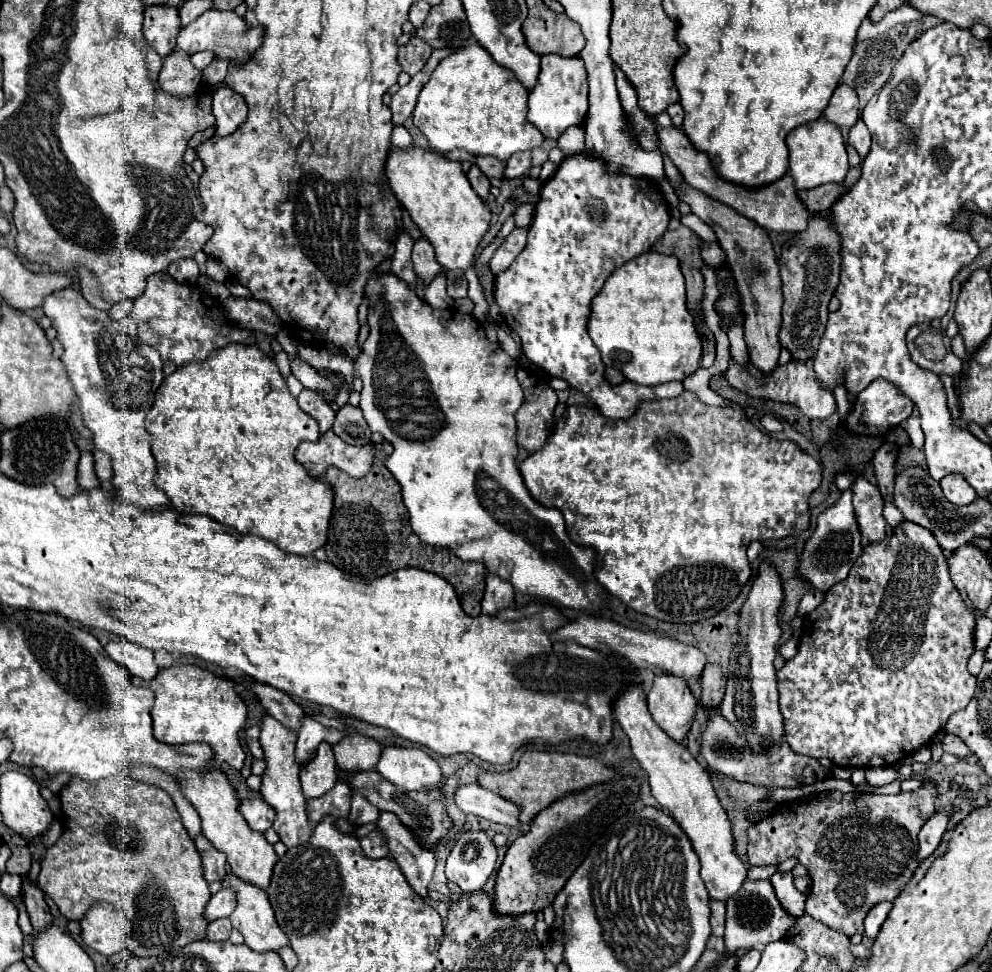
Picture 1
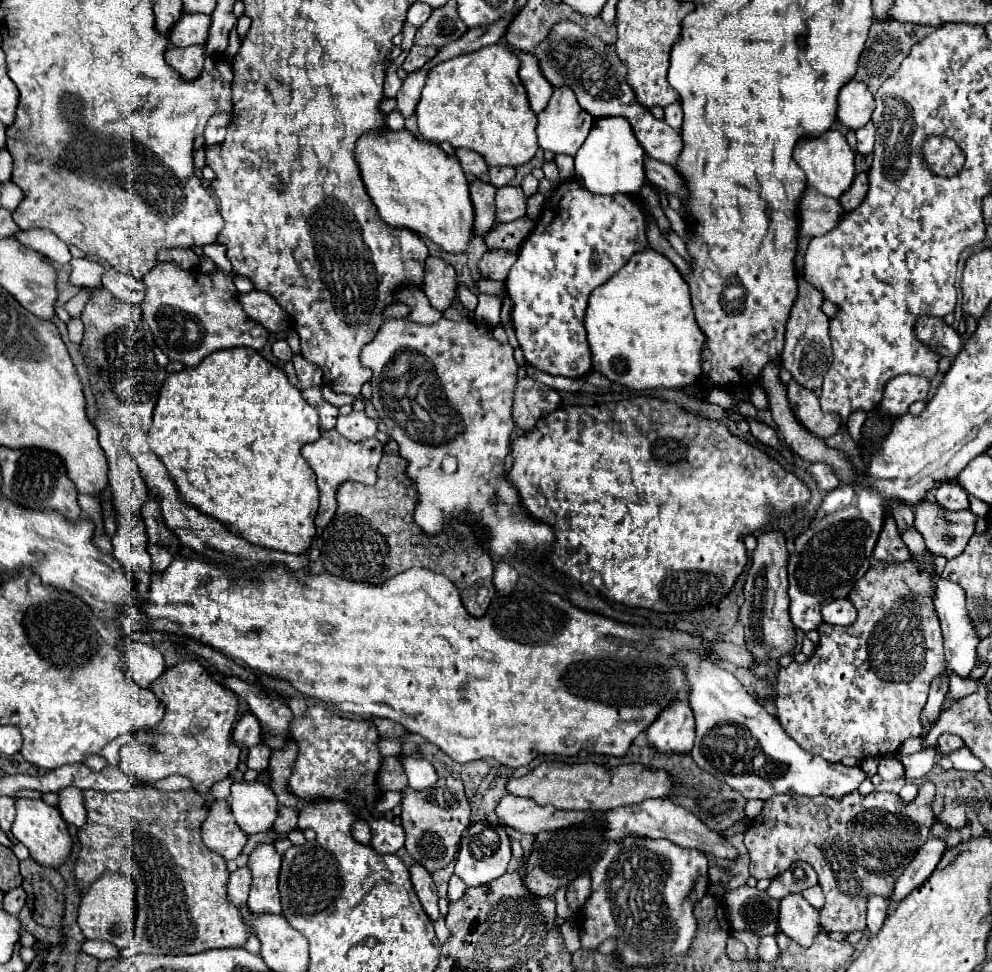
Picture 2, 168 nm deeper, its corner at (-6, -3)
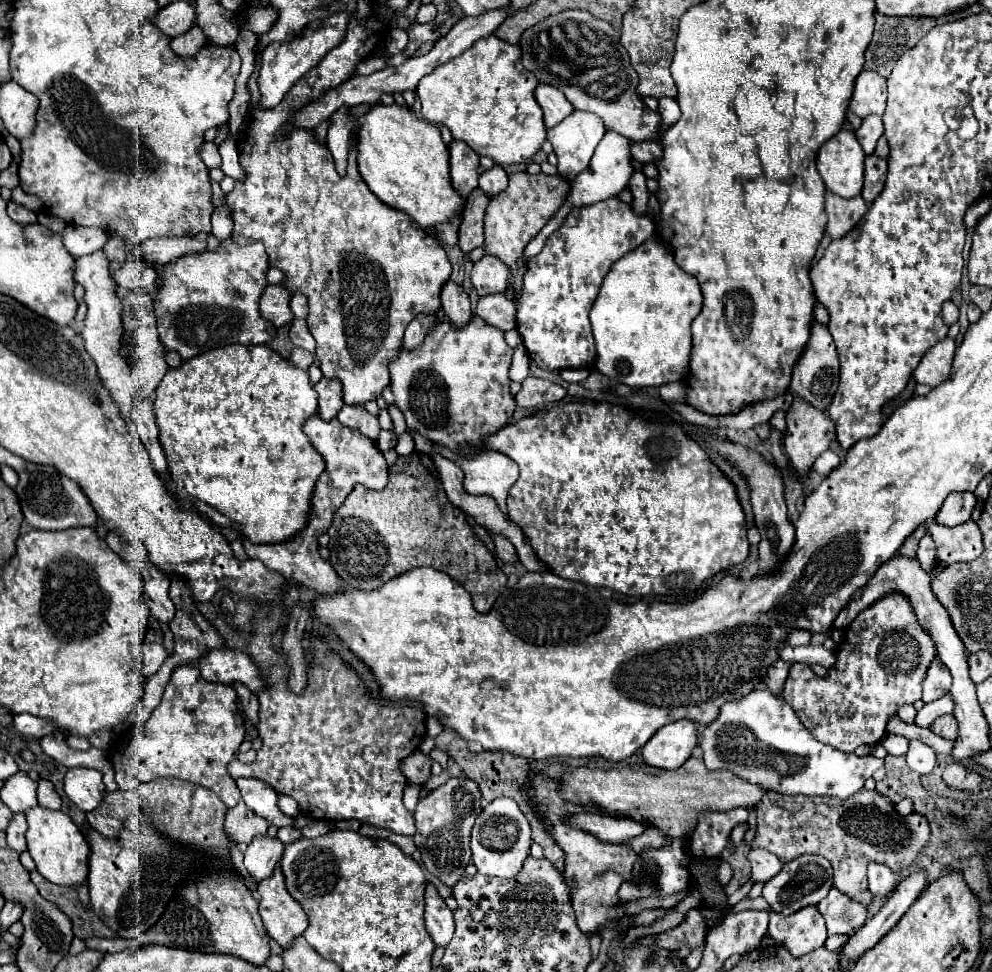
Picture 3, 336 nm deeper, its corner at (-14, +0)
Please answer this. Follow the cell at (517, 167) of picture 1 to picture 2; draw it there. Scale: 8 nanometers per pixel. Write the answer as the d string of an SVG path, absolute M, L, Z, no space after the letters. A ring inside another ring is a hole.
M491 167L489 169L489 177L491 177L491 181L489 181L491 185L503 187L503 185L507 185L515 177L515 167L499 167L499 169Z

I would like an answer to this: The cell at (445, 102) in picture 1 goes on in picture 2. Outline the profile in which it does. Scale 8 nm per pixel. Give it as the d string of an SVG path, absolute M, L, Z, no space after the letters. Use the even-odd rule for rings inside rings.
M501 43L477 49L473 53L459 55L455 59L449 59L437 65L429 73L427 83L421 91L419 105L417 105L417 125L423 139L431 143L447 141L455 149L459 147L473 149L489 165L497 165L497 167L505 167L505 165L519 167L531 161L539 149L537 135L535 135L537 117L531 105L527 105L527 91L521 85L517 71L519 71L519 59L511 51L507 51Z

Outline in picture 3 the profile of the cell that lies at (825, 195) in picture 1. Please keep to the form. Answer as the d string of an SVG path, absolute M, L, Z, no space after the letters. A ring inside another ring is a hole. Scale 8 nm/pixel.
M871 154L865 158L865 186L861 196L867 204L871 204L877 194L883 190L887 178L887 160L879 158L877 154Z

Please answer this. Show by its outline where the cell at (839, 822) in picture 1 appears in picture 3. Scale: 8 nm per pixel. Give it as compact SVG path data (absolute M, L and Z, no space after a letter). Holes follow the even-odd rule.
M863 788L859 794L847 798L847 802L767 792L757 804L757 836L751 848L765 848L777 854L781 862L791 862L801 854L821 854L835 870L835 888L861 904L869 904L867 862L883 862L893 872L909 868L929 836L931 830L925 816L909 814L901 818L895 814L893 802L875 790Z

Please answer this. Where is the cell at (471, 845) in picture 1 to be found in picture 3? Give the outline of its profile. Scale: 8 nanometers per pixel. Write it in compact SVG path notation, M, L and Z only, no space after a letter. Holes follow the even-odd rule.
M495 798L475 820L471 832L471 852L473 864L485 876L499 878L515 878L515 874L523 868L525 858L529 856L531 846L531 828L525 814L519 810L517 802L511 798Z

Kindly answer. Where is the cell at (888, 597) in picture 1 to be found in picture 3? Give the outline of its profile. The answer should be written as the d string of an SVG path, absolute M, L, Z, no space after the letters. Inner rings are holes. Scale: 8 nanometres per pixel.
M905 596L881 598L847 628L845 640L835 652L837 664L825 678L813 674L807 664L793 664L783 688L785 702L795 708L803 726L819 742L841 752L879 744L887 734L887 720L897 714L897 708L921 700L921 680L937 656L927 632L917 628L917 618Z

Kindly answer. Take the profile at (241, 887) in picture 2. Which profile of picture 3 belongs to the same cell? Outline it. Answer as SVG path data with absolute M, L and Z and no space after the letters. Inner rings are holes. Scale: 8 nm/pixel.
M261 834L245 850L247 872L257 880L271 876L273 870L277 868L279 860L281 860L283 850L285 850L285 844L277 836L271 838L269 834Z

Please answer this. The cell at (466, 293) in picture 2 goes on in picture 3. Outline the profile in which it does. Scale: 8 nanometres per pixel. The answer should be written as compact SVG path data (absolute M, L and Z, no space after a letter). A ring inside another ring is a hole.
M503 294L479 298L477 316L483 318L483 322L487 322L489 326L495 326L503 332L513 330L517 326L517 322L515 322L515 302L507 300Z

